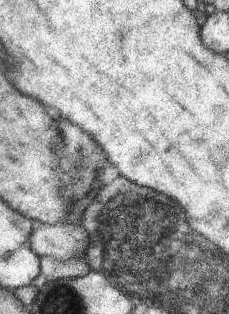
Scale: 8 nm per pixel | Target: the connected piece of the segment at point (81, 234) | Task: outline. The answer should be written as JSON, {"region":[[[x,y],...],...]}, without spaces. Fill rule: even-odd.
{"region":[[[36,221],[36,230],[31,235],[31,248],[40,256],[72,260],[84,258],[91,248],[91,238],[84,225],[42,224]]]}

